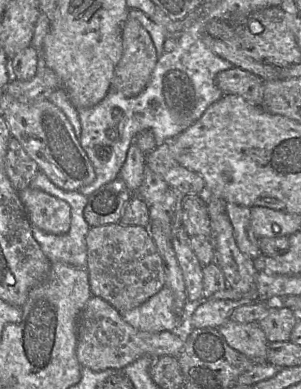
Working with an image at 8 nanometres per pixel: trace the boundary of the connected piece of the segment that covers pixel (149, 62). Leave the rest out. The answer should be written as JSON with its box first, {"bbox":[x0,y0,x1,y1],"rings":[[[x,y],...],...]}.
{"bbox":[110,16,158,97],"rings":[[[128,16],[122,30],[122,56],[115,67],[110,89],[125,97],[139,95],[148,85],[158,58],[149,33]]]}

